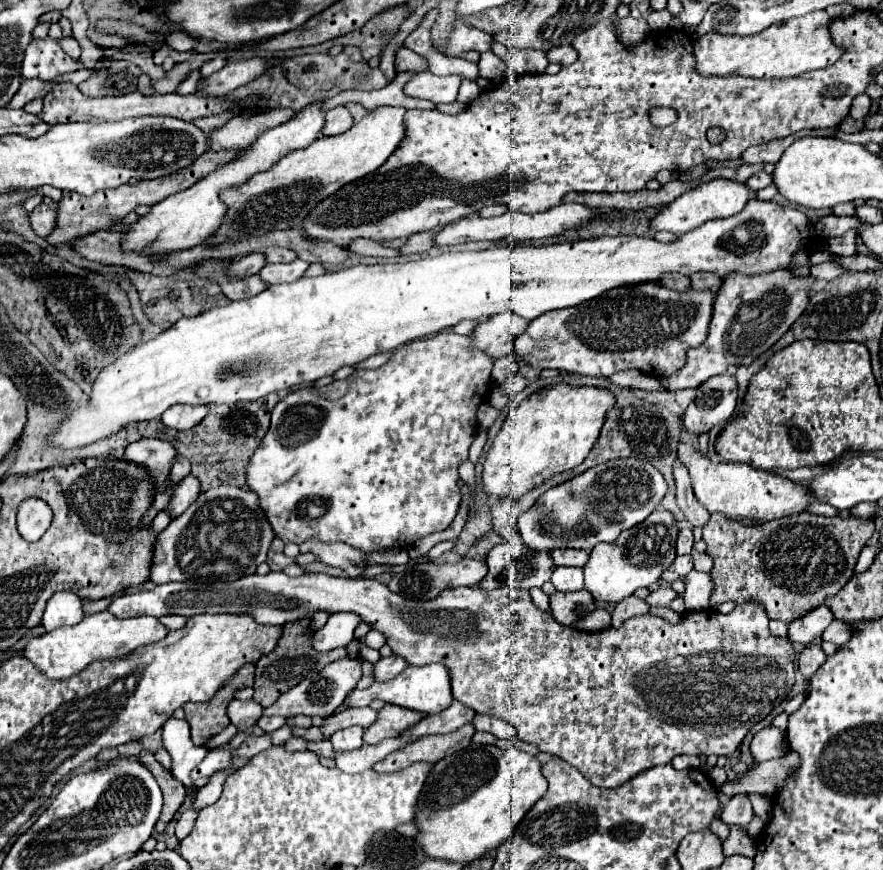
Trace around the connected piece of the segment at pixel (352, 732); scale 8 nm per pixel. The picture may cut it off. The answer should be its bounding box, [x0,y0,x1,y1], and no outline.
[331,727,363,751]

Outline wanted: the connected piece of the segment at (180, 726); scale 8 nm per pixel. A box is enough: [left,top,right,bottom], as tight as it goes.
[161,717,207,791]

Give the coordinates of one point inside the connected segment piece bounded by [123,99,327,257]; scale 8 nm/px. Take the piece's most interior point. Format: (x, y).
(187, 218)

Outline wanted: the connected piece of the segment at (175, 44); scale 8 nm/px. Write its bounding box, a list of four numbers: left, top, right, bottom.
[166,31,199,52]

